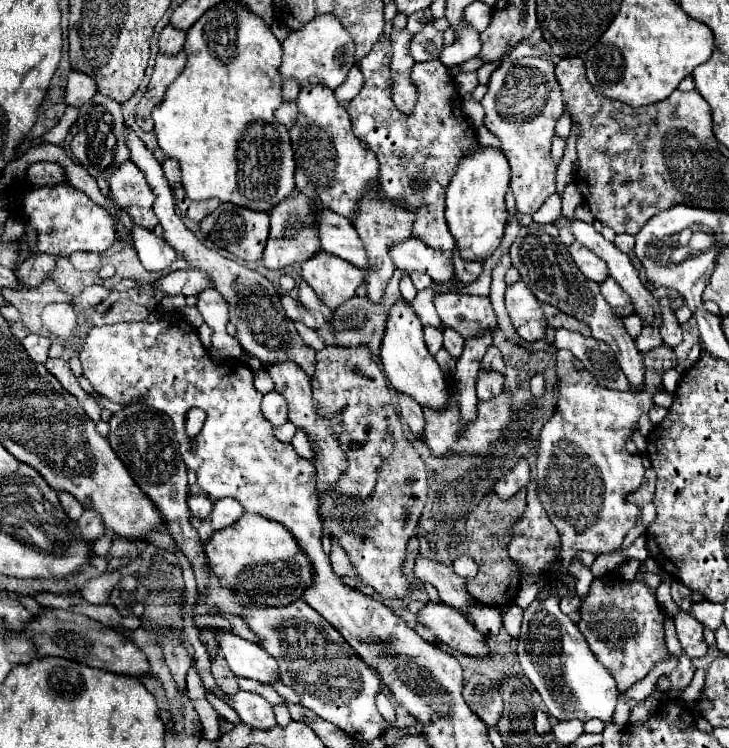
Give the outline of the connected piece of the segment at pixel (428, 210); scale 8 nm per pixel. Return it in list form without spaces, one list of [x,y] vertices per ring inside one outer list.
[[[382,35],[372,51],[358,61],[364,87],[348,107],[352,129],[378,157],[380,187],[384,193],[416,213],[412,235],[434,249],[448,251],[454,249],[456,243],[444,219],[444,193],[460,157],[480,147],[476,131],[464,117],[462,97],[440,59],[414,65],[412,79],[418,85],[418,105],[410,117],[400,113],[390,99],[390,59],[390,37]]]

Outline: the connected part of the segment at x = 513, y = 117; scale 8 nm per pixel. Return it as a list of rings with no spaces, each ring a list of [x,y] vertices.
[[[516,45],[504,63],[492,73],[488,93],[482,99],[486,111],[484,125],[494,133],[510,163],[510,189],[516,199],[516,211],[534,215],[540,205],[556,193],[556,165],[550,157],[554,125],[564,111],[562,91],[554,77],[554,65],[548,59],[536,59],[530,45]]]

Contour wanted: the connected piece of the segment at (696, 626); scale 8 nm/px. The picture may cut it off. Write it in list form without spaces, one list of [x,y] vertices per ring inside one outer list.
[[[680,611],[674,617],[674,625],[676,625],[676,633],[678,633],[678,641],[684,649],[684,653],[694,659],[694,657],[704,657],[708,651],[708,645],[704,641],[704,627],[700,621],[696,621],[692,615]]]

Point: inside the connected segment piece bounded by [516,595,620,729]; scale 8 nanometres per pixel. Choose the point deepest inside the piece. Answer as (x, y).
(553, 654)

